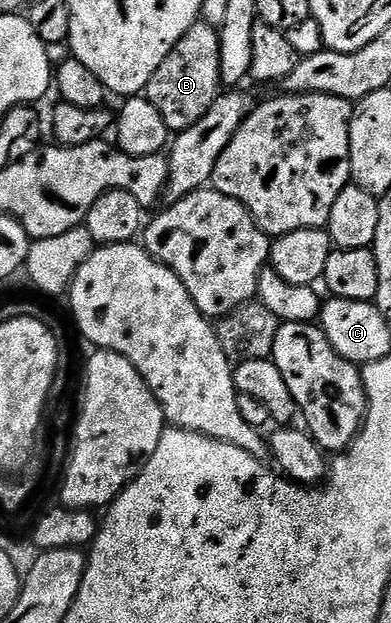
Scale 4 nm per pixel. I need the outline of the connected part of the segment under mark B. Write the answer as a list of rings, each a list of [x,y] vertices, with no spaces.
[[[198,21],[174,44],[170,56],[158,64],[158,72],[150,76],[146,97],[166,120],[169,131],[179,132],[198,124],[222,93],[220,80],[220,32],[204,21]]]

